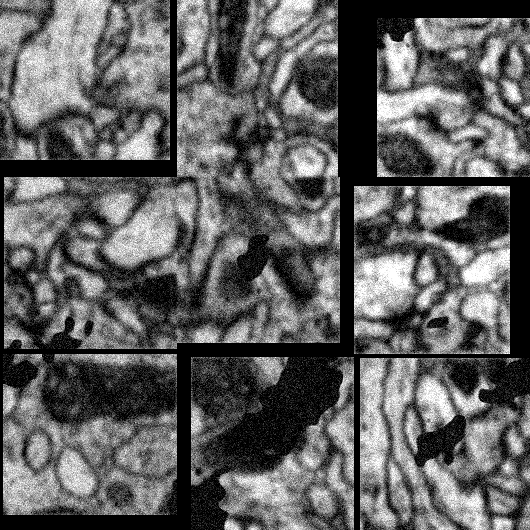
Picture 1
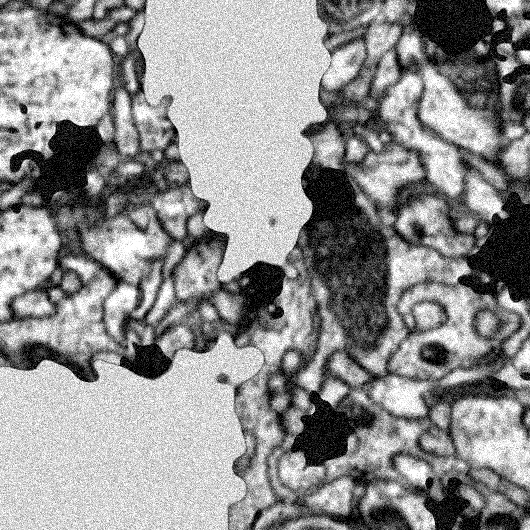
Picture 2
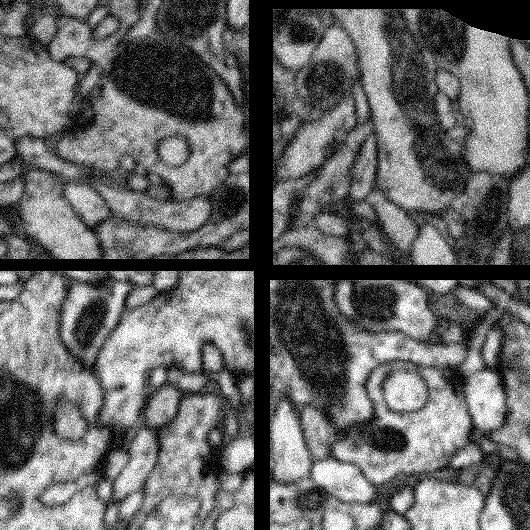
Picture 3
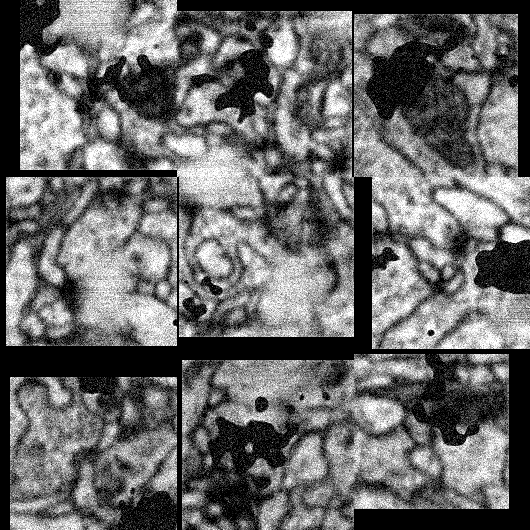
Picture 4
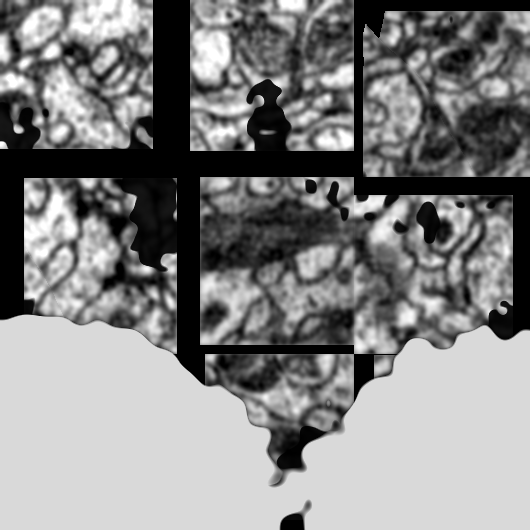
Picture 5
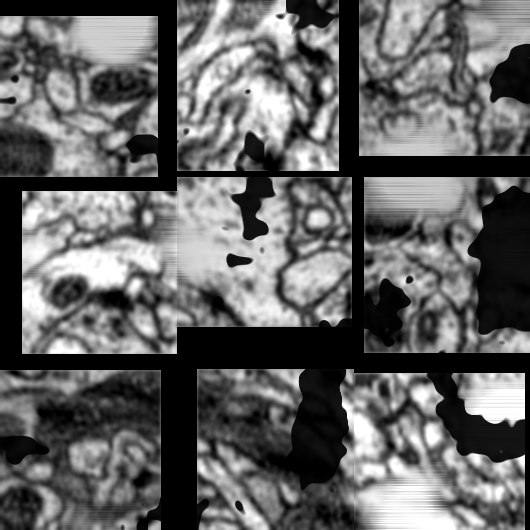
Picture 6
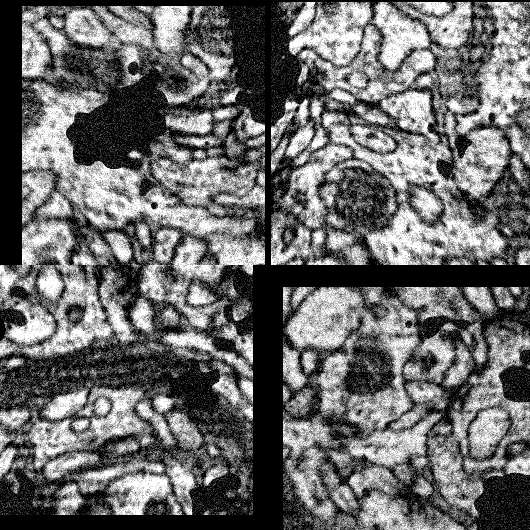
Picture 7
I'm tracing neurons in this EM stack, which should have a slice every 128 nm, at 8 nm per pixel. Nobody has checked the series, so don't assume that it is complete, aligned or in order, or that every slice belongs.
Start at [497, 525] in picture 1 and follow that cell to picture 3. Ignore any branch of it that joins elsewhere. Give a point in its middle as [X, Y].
[240, 165]

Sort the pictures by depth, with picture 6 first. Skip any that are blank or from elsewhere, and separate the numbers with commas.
6, 7, 5, 4, 2, 3, 1

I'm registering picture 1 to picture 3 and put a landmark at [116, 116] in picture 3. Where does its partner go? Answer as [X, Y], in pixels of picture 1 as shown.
[282, 497]

